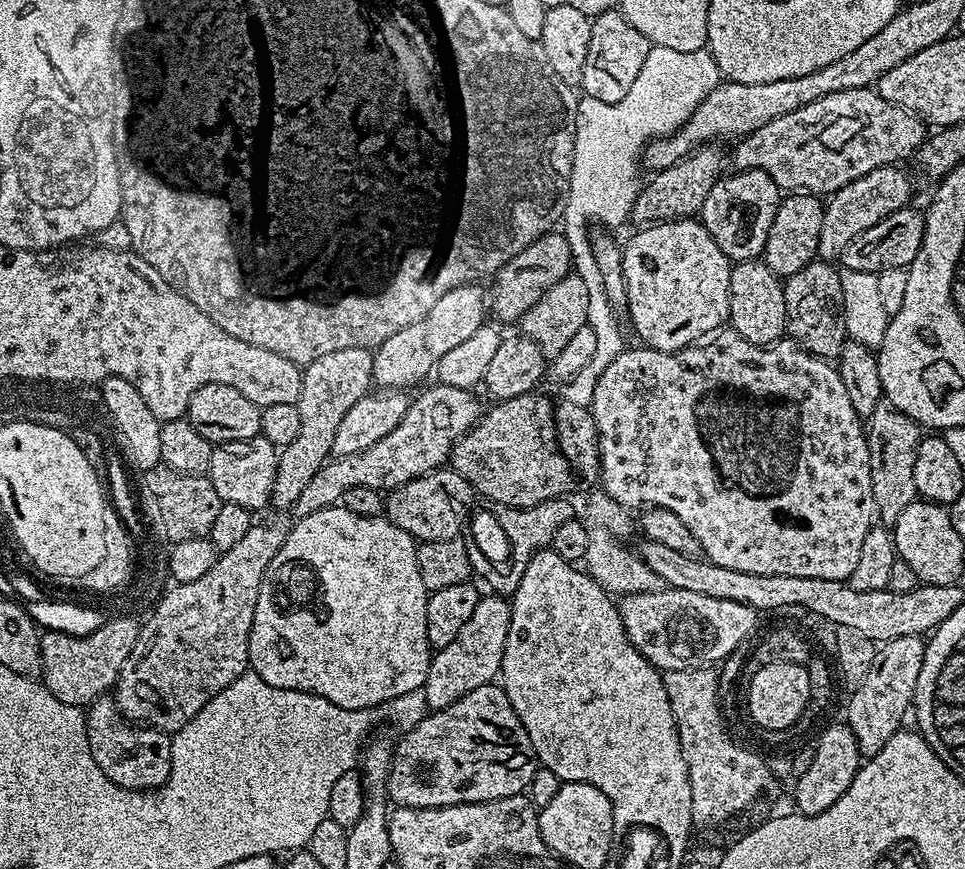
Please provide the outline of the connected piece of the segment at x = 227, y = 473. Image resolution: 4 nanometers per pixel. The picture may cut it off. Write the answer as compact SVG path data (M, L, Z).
M265 436L246 438L242 442L218 444L213 447L208 480L218 490L218 498L225 504L242 506L249 510L268 508L274 490L278 449Z

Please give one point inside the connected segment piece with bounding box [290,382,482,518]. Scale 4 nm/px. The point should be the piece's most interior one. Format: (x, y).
(433, 423)

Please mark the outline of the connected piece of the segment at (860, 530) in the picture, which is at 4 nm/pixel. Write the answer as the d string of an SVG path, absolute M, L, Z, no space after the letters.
M720 330L708 342L705 348L694 343L676 352L659 352L647 346L628 346L618 353L597 378L590 411L600 441L599 483L602 491L626 510L651 506L678 514L686 530L690 530L690 534L694 534L699 542L701 553L718 566L726 566L726 570L742 570L746 574L794 574L794 578L826 578L847 582L850 574L854 574L854 566L858 566L862 542L874 526L876 503L874 486L870 486L870 450L866 424L855 413L837 369L821 356L811 356L791 338L781 338L775 344L763 345L746 342L746 338L737 332Z

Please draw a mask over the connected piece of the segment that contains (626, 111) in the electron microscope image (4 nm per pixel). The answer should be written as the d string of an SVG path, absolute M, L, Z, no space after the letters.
M652 46L649 47L646 54L646 60L642 62L641 69L637 72L637 77L634 82L630 82L630 86L626 90L626 94L620 100L613 104L607 104L601 100L590 100L587 98L581 99L581 104L576 108L576 129L572 132L572 169L568 172L568 201L563 201L562 212L564 208L564 216L568 219L568 224L572 228L580 228L584 224L584 220L593 220L596 224L601 224L601 229L612 230L608 228L616 228L625 219L629 219L632 213L632 207L636 201L636 196L640 193L642 187L642 180L636 177L636 164L638 168L638 161L642 156L642 149L650 140L655 140L657 136L669 136L671 132L676 132L687 122L690 114L700 105L702 98L710 94L710 90L714 90L716 85L721 83L722 77L716 59L712 57L712 53L707 50L699 52L687 52L686 50L670 50L666 46Z

